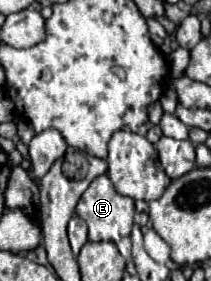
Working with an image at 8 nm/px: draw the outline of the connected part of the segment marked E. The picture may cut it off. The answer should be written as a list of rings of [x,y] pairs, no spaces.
[[[98,176],[88,190],[82,194],[78,206],[76,206],[76,214],[88,224],[88,238],[92,242],[102,242],[102,240],[110,240],[110,242],[118,242],[120,238],[128,236],[134,224],[134,200],[130,200],[128,196],[122,196],[114,190],[112,182],[108,176]]]

